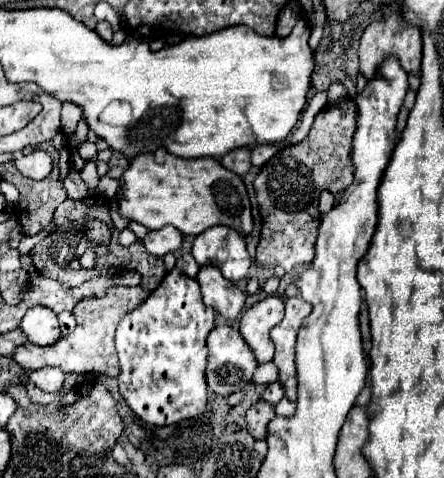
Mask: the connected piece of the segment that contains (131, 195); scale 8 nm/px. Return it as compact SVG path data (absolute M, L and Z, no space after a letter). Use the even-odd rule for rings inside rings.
M167 148L137 154L129 160L121 176L119 214L127 220L141 222L147 230L159 230L171 224L185 236L197 236L219 224L235 228L241 236L253 230L249 196L237 174L223 168L215 158L177 158Z

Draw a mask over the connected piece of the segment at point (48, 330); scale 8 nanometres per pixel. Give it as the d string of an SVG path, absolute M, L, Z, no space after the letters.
M47 306L29 308L27 314L23 316L19 328L23 330L23 334L27 336L29 342L39 344L39 346L55 344L55 340L61 338L57 314Z

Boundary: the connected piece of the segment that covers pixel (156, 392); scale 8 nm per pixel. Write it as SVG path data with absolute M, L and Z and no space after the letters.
M173 268L171 272L165 274L163 282L149 294L149 298L119 322L115 336L115 346L121 364L119 392L127 400L129 408L141 420L155 426L167 426L197 416L205 410L209 398L209 388L205 378L207 336L215 328L215 316L217 312L203 304L197 280L189 278L179 268Z

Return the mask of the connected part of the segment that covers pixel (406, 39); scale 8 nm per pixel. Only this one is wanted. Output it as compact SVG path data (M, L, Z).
M399 10L391 12L387 18L371 22L361 40L359 40L359 70L365 74L365 78L371 78L375 74L375 70L379 68L379 64L383 62L385 56L393 54L401 60L401 66L407 72L419 72L421 68L421 50L423 50L423 42L421 42L421 30L409 22L403 20L403 14Z

